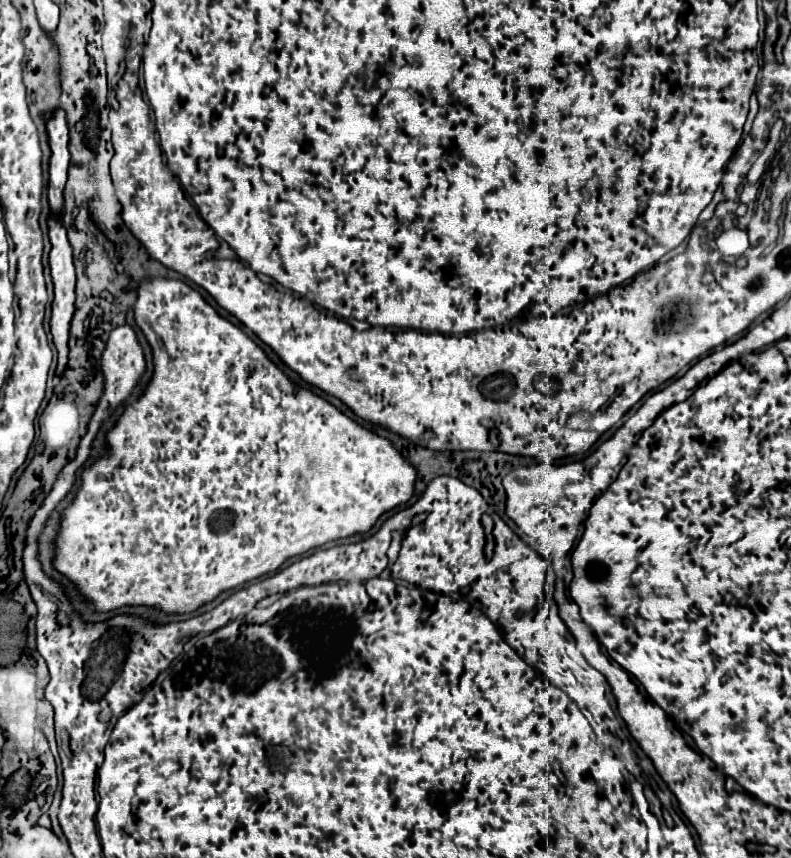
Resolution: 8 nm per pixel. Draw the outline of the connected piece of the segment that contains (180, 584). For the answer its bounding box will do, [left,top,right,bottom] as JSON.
[54,278,416,612]

